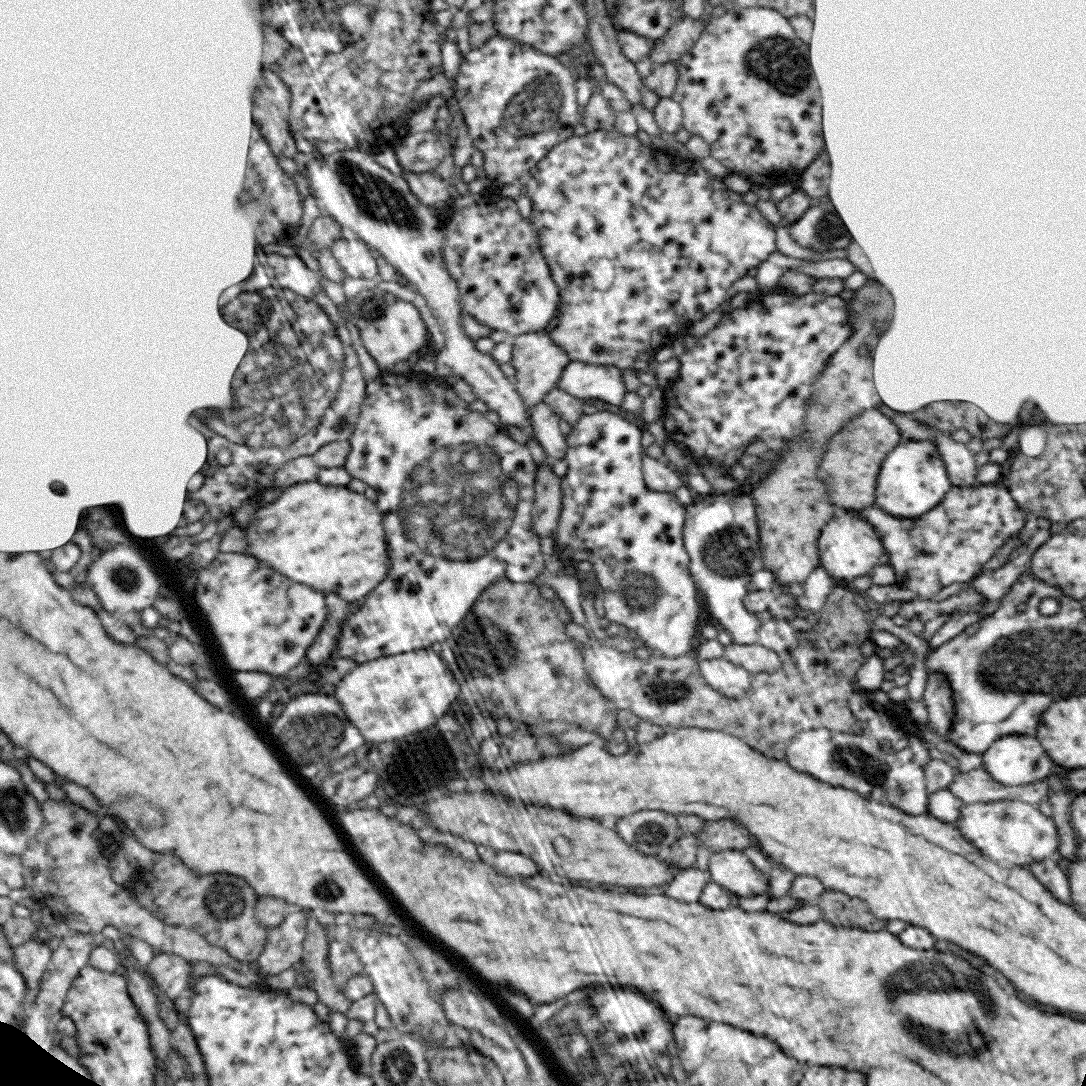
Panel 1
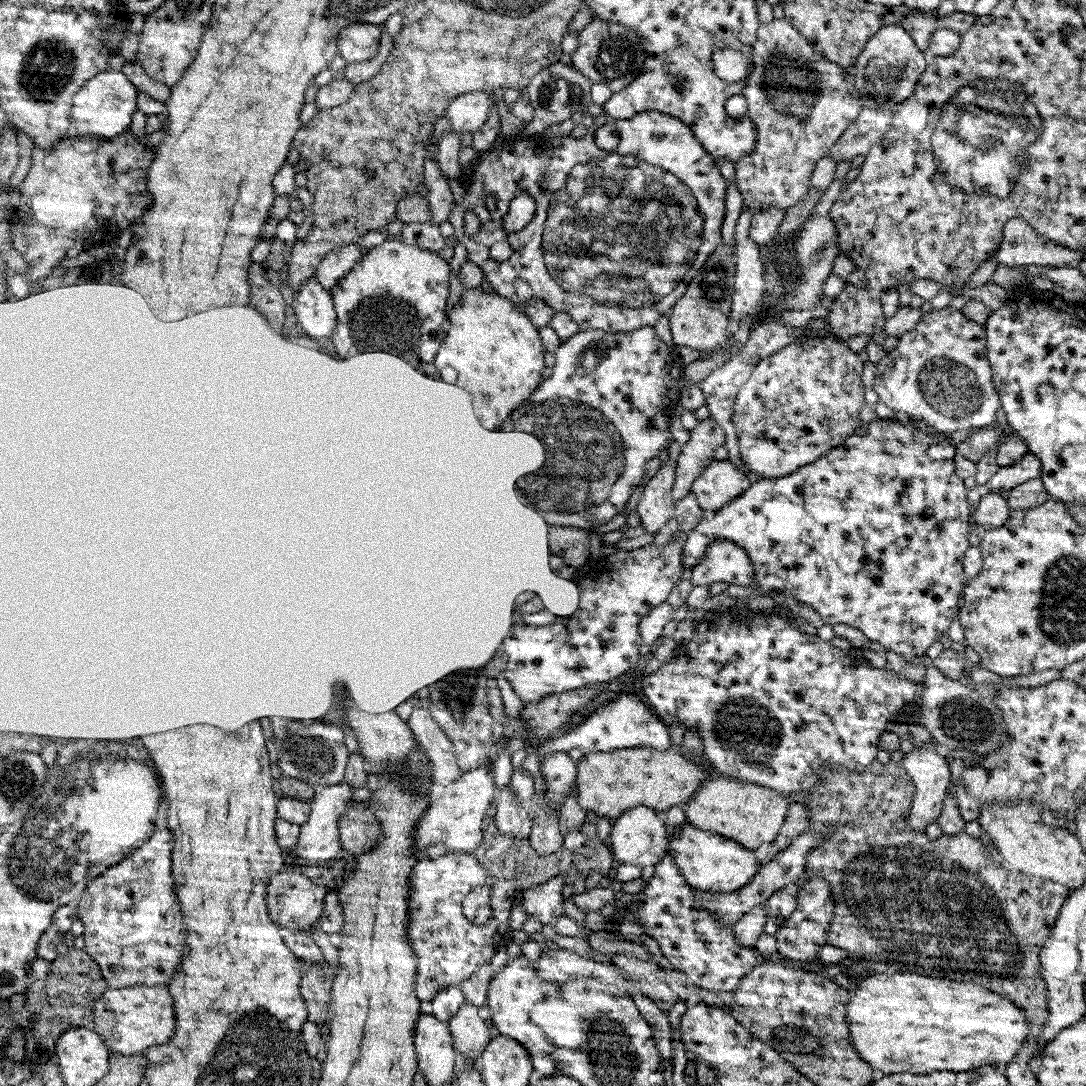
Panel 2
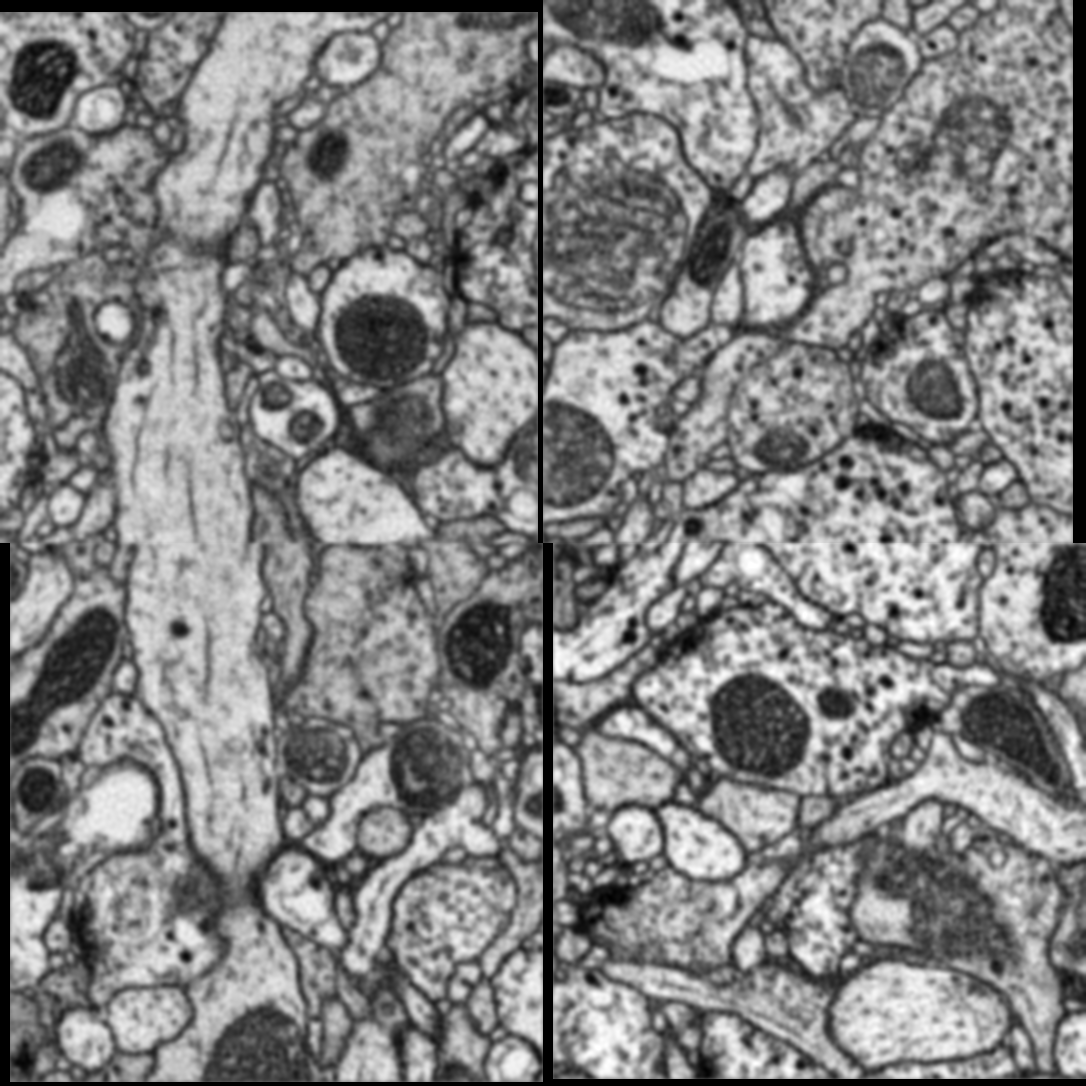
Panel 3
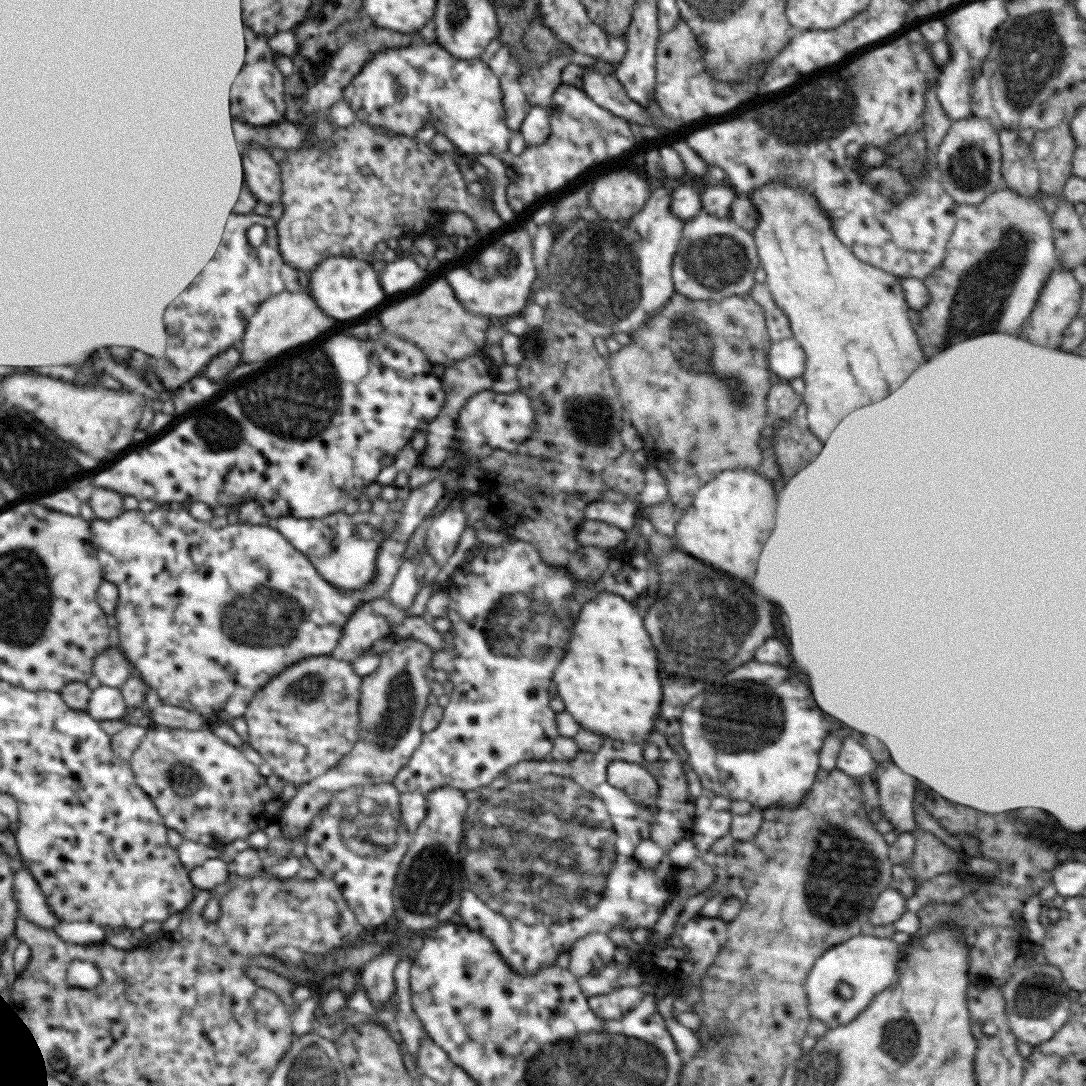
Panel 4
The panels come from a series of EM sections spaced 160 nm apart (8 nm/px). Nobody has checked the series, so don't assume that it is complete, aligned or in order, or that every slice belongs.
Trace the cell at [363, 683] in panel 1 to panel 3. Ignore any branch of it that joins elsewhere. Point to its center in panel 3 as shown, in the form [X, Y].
[356, 511]

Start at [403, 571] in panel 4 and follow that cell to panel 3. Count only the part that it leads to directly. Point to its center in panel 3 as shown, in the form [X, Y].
[614, 628]

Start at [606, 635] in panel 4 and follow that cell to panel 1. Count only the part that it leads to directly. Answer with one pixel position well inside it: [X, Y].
[331, 537]

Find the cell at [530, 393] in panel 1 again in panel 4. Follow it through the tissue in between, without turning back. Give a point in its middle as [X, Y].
[372, 620]

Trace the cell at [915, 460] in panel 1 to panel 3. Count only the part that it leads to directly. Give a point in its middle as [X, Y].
[700, 847]

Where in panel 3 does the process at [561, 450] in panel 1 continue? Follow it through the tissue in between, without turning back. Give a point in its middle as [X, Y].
[705, 426]

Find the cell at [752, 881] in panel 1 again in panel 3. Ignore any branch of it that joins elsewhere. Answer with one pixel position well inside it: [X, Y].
[426, 767]

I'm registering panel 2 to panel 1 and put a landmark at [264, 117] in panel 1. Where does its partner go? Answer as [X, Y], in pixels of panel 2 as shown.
[852, 137]

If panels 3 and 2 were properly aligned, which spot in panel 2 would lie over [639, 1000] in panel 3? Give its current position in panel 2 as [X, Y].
[629, 1008]

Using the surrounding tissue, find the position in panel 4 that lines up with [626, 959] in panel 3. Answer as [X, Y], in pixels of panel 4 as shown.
[380, 159]

